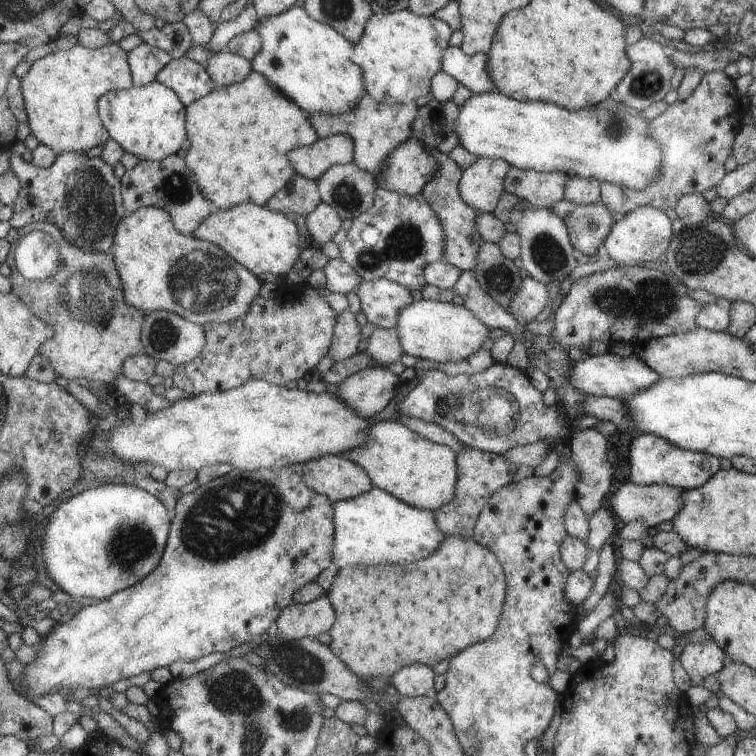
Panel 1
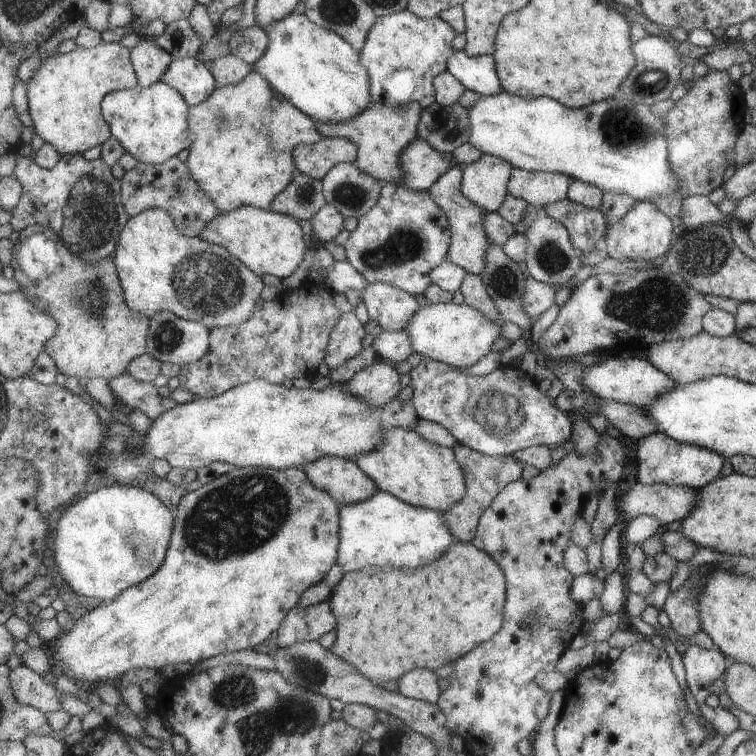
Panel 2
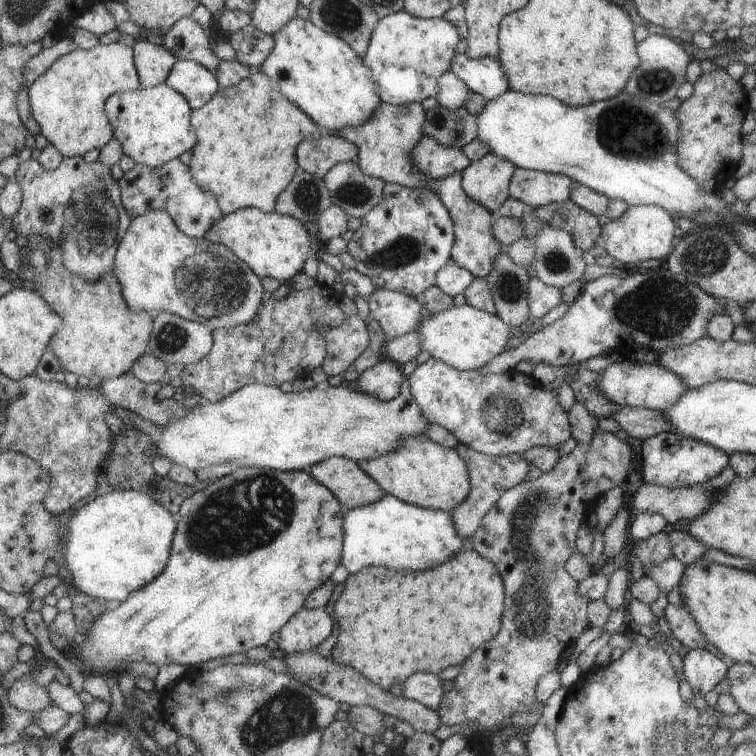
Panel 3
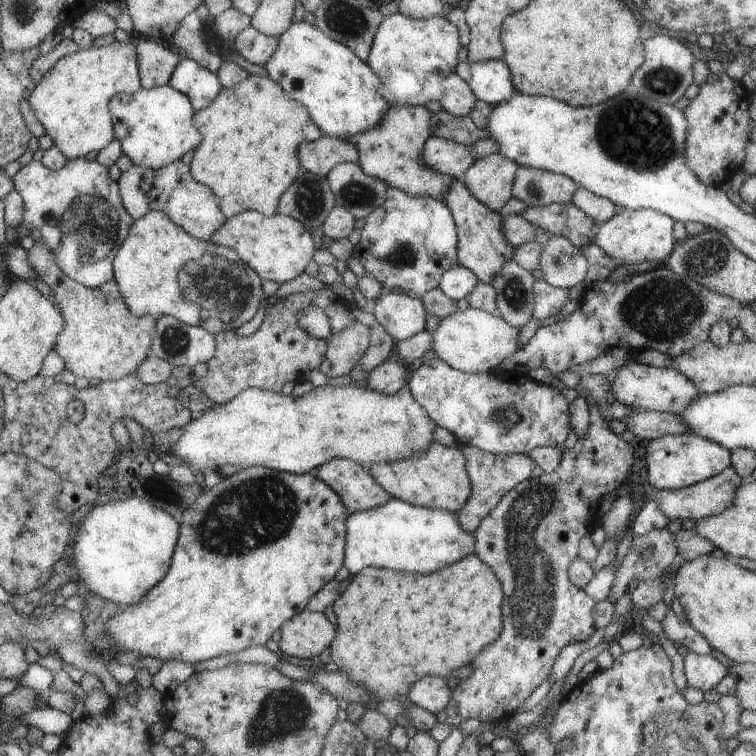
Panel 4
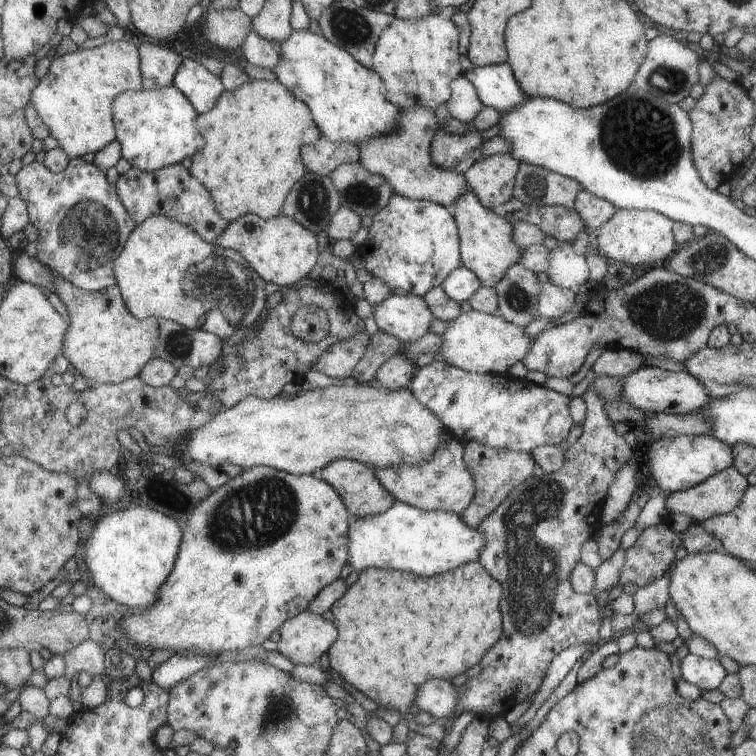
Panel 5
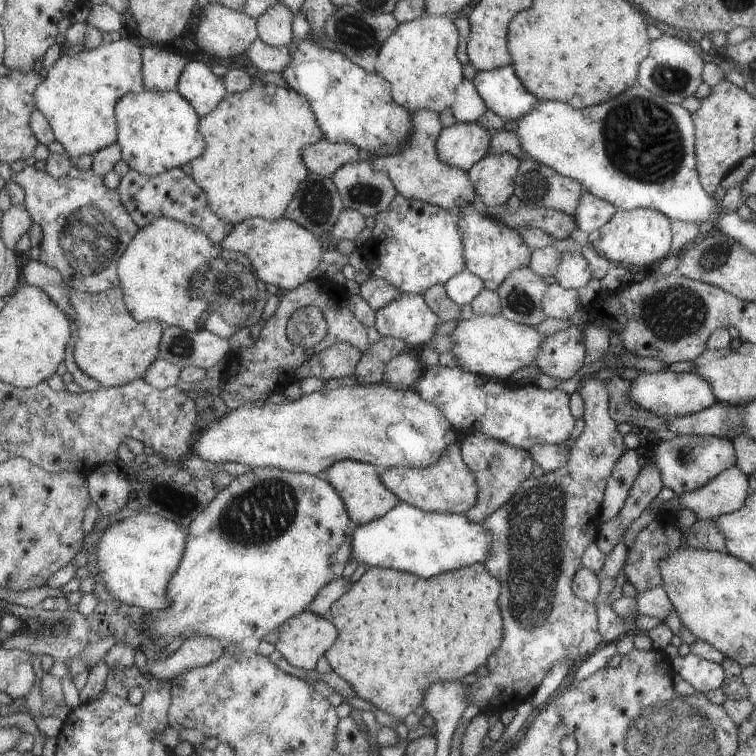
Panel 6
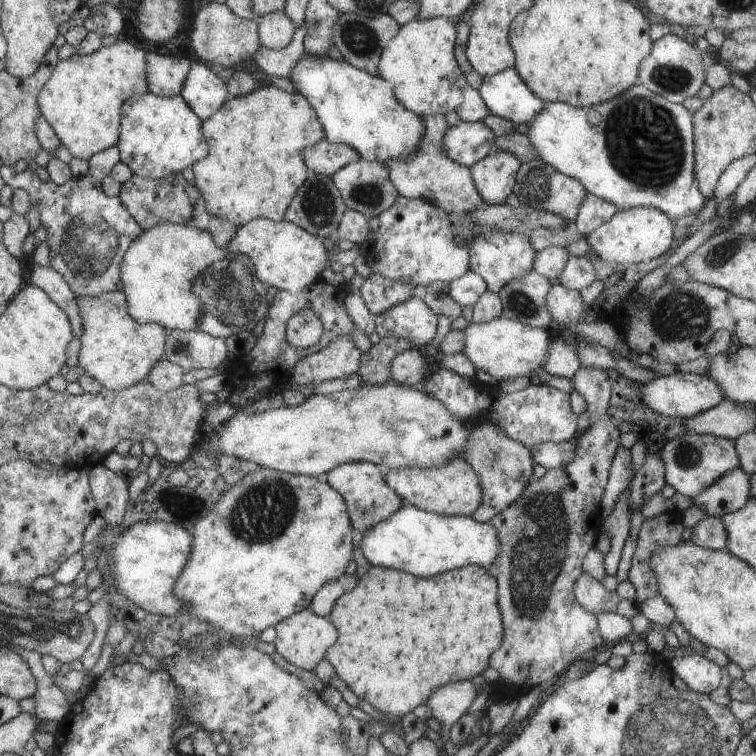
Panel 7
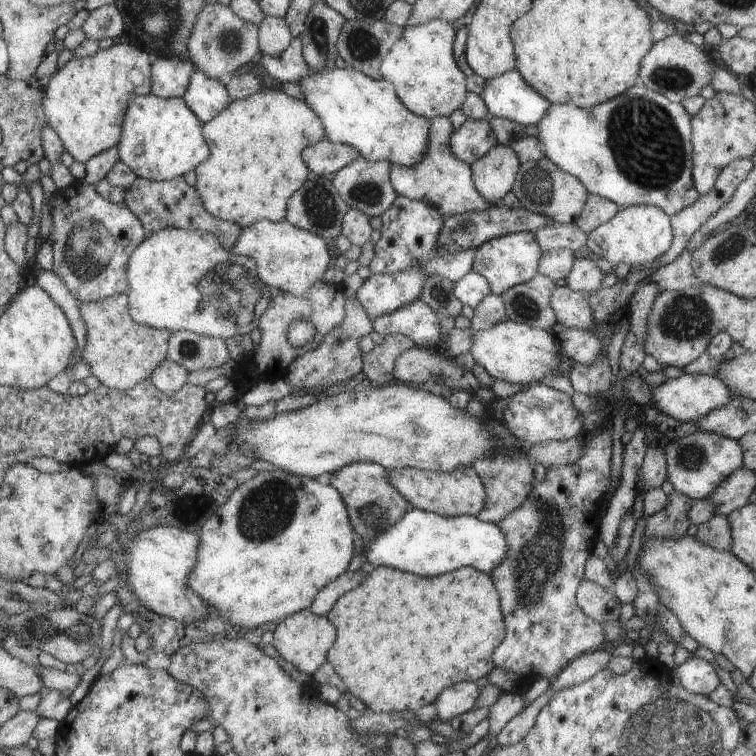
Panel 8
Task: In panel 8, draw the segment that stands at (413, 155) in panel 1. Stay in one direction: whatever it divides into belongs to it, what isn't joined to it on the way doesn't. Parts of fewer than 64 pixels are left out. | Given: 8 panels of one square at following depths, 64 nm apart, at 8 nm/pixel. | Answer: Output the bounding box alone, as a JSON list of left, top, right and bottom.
[450,118,497,163]

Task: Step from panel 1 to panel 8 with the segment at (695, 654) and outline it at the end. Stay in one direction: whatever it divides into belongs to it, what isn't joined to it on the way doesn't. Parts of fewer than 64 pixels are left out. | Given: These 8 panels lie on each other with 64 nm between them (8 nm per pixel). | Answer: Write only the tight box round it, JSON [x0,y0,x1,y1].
[672,655,719,696]

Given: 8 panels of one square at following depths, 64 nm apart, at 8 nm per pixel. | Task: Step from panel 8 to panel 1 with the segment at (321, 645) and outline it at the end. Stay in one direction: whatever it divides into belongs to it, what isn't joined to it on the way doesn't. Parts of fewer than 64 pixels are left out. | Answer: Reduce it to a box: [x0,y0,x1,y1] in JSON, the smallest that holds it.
[275,593,334,640]

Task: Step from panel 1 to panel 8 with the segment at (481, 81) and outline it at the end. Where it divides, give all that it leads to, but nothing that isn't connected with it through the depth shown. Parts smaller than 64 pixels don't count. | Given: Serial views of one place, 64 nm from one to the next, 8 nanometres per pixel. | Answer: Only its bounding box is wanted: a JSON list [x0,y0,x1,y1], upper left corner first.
[480,69,551,127]

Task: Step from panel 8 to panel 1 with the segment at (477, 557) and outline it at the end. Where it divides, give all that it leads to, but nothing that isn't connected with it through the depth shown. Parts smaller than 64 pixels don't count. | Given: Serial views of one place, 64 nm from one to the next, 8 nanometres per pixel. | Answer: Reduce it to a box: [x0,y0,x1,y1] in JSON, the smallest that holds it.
[331,486,446,570]

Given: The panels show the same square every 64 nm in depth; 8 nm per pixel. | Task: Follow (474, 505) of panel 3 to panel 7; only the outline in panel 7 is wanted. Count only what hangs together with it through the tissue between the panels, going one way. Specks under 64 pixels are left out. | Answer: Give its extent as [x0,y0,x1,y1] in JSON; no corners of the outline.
[461,422,532,522]

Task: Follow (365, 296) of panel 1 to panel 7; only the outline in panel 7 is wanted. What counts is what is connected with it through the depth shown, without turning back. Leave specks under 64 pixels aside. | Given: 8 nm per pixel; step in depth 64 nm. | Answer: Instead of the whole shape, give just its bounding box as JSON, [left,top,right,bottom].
[375,294,437,348]

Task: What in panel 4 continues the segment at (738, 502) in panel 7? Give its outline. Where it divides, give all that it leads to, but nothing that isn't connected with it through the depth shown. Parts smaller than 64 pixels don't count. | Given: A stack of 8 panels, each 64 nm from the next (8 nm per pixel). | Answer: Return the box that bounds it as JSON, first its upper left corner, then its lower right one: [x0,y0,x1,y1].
[643,466,743,521]

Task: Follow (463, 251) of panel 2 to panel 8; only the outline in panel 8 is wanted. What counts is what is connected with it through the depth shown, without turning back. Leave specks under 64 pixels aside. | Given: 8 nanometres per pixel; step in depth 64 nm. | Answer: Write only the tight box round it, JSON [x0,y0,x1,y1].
[473,232,544,295]

